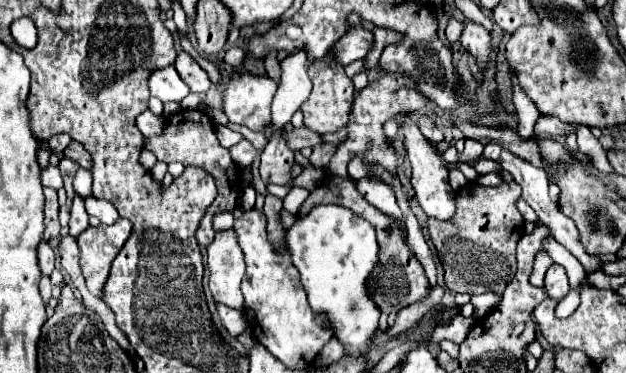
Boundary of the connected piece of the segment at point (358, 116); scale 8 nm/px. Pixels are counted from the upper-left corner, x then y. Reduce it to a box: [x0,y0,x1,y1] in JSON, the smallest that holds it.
[336,74,428,172]

